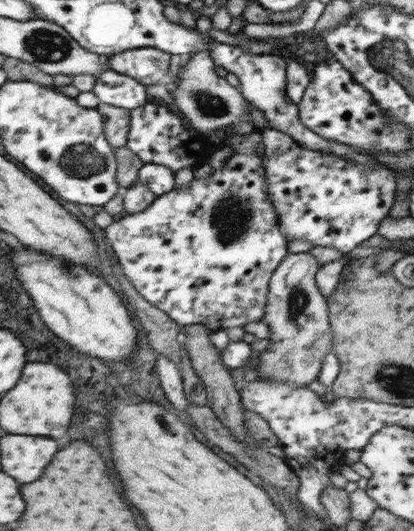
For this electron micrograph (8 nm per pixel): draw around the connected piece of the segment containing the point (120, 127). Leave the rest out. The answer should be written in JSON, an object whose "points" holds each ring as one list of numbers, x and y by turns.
{"points":[[102,102,98,110,106,116,106,135,114,148,127,147,131,134,132,110]]}

